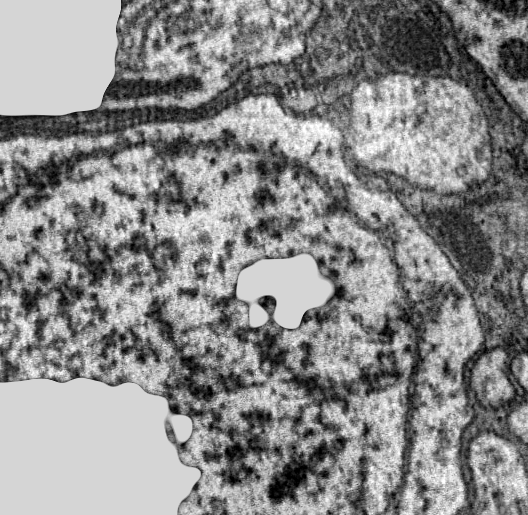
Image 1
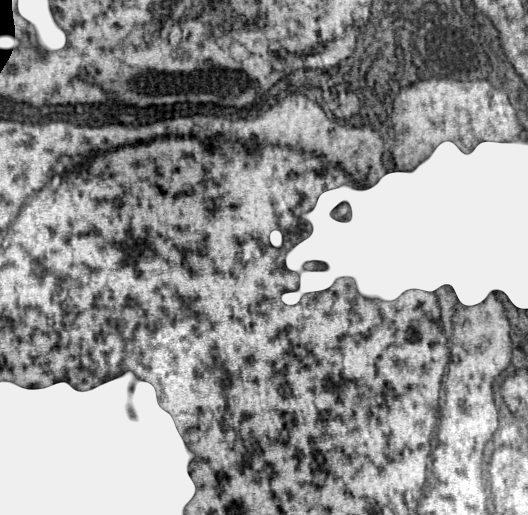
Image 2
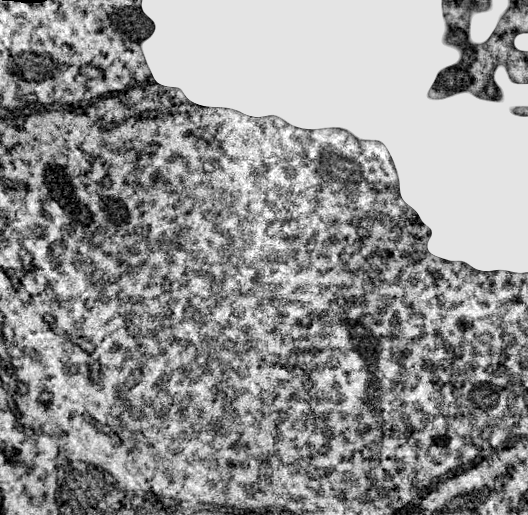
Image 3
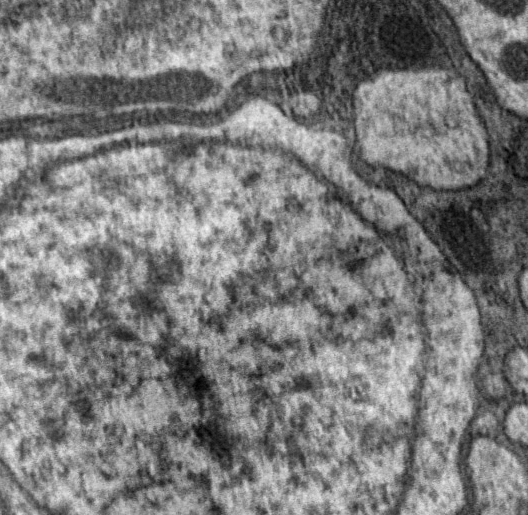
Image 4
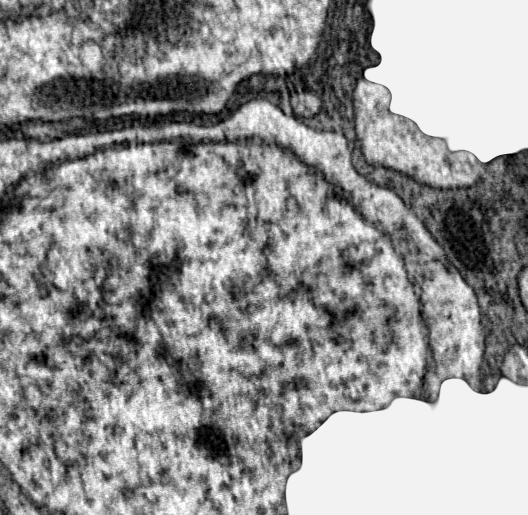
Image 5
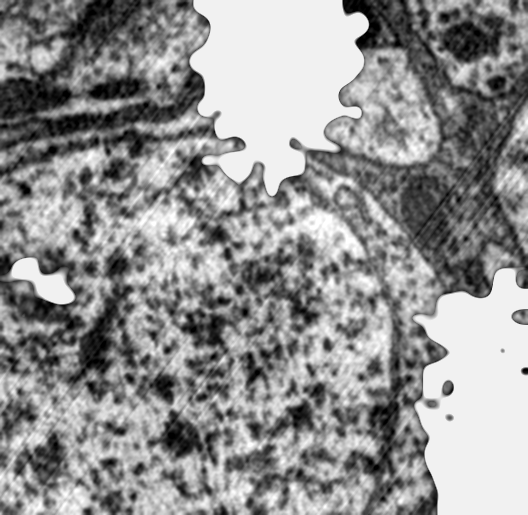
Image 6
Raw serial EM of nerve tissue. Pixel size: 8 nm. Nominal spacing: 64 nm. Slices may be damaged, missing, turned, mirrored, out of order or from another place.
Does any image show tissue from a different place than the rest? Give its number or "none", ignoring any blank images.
3

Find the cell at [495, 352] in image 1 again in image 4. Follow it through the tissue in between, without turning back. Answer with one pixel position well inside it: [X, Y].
[494, 384]

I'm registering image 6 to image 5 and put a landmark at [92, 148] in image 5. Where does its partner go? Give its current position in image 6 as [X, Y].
[47, 150]

